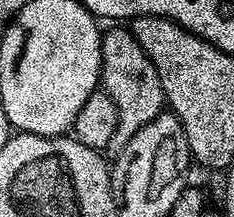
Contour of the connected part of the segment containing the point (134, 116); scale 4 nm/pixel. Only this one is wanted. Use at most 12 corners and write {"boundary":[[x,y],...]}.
{"boundary":[[131,30],[100,37],[99,87],[118,106],[106,149],[165,111],[158,70]]}

